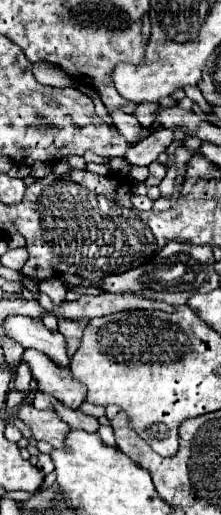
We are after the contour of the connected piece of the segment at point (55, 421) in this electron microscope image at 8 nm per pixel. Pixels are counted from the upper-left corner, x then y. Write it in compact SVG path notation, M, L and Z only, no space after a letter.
M20 405L18 417L30 425L32 429L32 437L36 441L46 441L52 447L62 447L64 445L64 437L68 435L68 423L64 423L52 409L36 409L34 405Z

